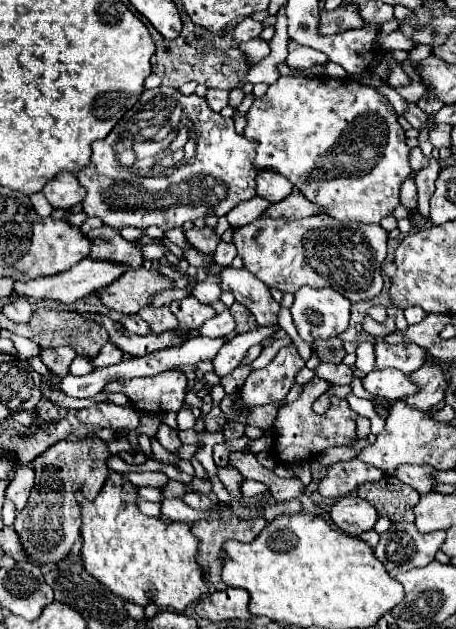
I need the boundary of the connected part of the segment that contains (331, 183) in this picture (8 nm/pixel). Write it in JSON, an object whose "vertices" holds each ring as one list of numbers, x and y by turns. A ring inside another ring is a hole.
{"vertices":[[279,77,273,85,269,85,267,93,253,101,251,109,247,111,247,127,243,133,247,139,257,141,257,157,253,161,255,171,275,171,287,177,301,195,305,195,311,203,319,205,325,215,337,219,337,221,357,221,357,223,379,223,383,217,391,215,393,209,399,205,399,189,409,171,409,147,405,143,405,131,397,123,397,113,393,105,383,97,377,89,363,87,349,79,331,79,331,77,311,77,311,79,285,79]]}

